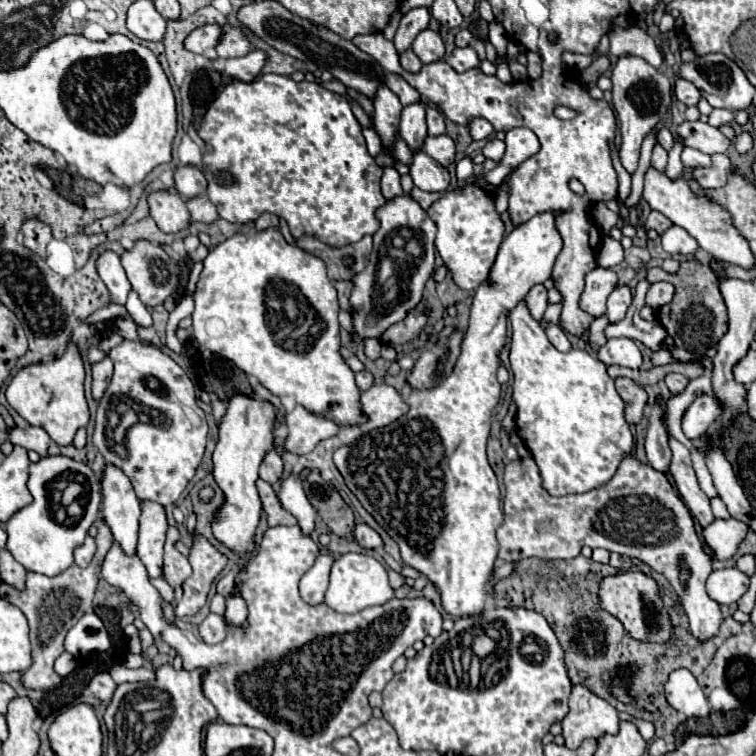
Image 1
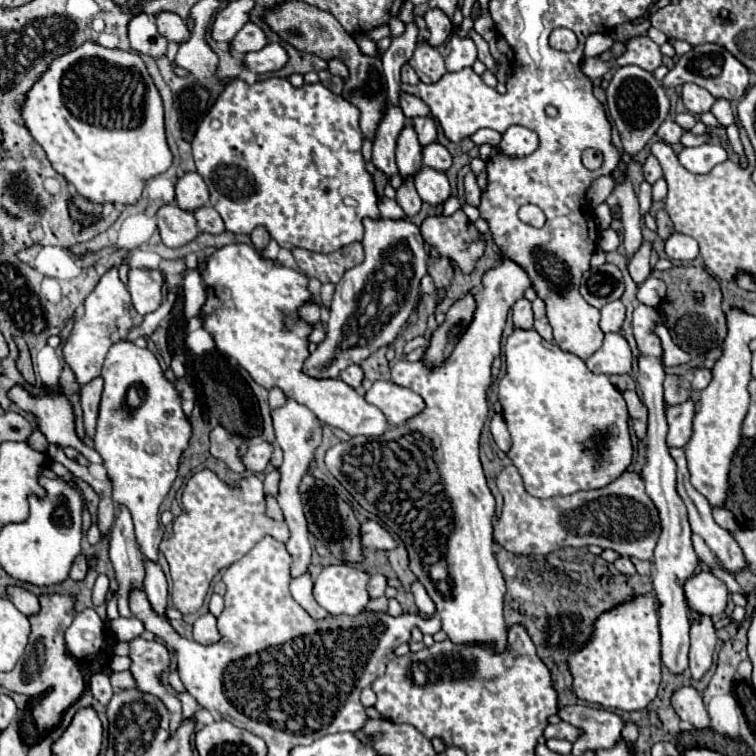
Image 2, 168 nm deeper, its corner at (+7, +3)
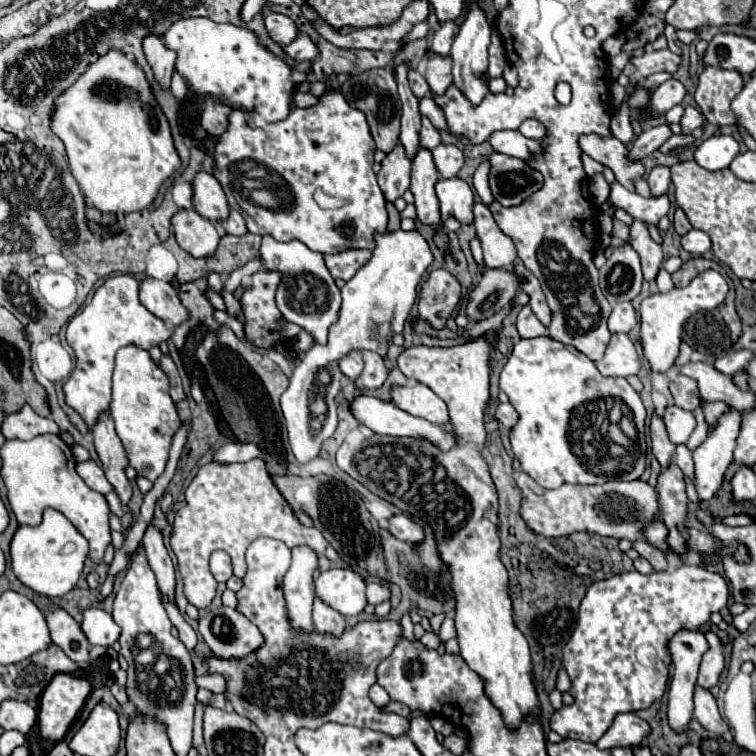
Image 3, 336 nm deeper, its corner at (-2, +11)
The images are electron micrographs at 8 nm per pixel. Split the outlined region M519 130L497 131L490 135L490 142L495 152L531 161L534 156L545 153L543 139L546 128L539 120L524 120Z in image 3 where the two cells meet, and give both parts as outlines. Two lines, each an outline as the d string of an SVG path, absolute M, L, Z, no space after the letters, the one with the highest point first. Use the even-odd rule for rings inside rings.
M527 119L521 124L519 131L522 135L526 136L526 138L543 141L544 136L546 136L546 128L539 120Z
M519 130L493 132L487 142L490 142L495 152L525 161L545 153L543 141L526 138Z

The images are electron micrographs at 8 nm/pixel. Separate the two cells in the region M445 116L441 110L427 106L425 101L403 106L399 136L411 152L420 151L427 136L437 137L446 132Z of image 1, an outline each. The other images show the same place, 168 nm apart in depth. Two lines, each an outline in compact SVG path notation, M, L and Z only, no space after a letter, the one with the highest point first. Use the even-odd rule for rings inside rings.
M425 101L403 106L399 123L399 136L411 152L420 151L427 137Z
M427 106L426 108L426 123L427 123L427 136L437 137L446 132L445 116L441 110L434 107Z

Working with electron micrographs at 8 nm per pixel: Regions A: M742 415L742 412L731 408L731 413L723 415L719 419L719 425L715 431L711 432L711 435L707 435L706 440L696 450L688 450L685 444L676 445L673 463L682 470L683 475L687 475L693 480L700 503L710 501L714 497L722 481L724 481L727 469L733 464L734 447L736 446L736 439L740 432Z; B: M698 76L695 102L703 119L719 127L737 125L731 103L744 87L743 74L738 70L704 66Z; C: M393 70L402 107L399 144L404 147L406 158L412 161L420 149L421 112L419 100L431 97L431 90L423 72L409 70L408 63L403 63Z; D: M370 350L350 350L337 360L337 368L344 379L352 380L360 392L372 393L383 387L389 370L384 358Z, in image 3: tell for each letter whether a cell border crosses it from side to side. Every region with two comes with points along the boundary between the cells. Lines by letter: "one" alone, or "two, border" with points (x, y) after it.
A: two, border (693, 451), (693, 465), (692, 479)
B: one
C: two, border (409, 70), (406, 75), (408, 86), (411, 93), (418, 100)
D: two, border (361, 351), (363, 367), (353, 381)

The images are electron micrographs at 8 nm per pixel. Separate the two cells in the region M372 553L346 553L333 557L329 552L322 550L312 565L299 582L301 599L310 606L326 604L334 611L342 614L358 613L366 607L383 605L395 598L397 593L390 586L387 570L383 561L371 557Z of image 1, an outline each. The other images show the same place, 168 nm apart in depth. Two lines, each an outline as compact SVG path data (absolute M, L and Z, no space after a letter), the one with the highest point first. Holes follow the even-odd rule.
M322 550L312 565L299 582L301 599L310 606L325 604L325 593L328 590L329 576L335 558L329 552Z
M346 553L334 557L334 564L329 576L328 590L325 593L325 604L342 614L358 613L366 607L383 605L395 598L397 593L390 586L387 570L383 561L371 557L372 553Z

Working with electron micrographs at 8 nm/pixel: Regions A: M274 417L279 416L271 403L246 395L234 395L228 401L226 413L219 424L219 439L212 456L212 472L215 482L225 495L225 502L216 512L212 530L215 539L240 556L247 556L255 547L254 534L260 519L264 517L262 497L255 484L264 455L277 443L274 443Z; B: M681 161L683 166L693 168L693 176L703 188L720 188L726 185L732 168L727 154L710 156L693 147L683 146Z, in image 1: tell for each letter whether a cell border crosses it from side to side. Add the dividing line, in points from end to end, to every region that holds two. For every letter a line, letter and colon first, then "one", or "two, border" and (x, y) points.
A: one
B: two, border (711, 156), (709, 166), (693, 169)

